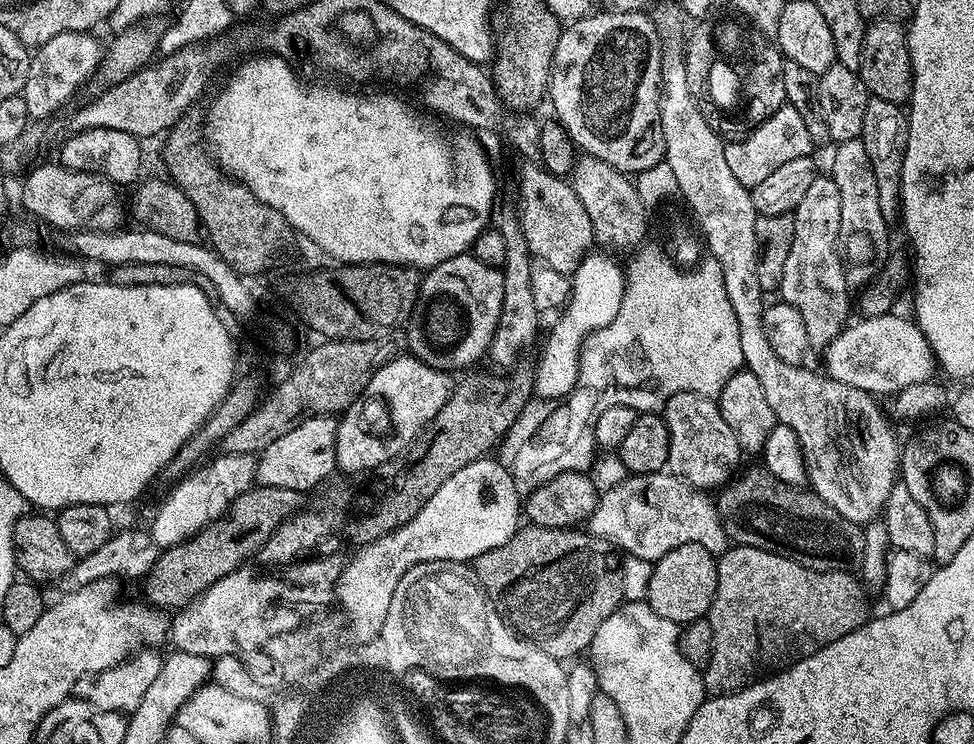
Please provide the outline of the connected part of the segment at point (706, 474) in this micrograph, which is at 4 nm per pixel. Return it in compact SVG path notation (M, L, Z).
M679 392L664 403L662 415L670 438L667 471L671 475L678 477L679 480L685 480L688 484L701 490L719 489L733 479L734 473L741 467L742 453L734 438L734 430L730 430L730 426L726 426L726 418L722 418L719 403L713 397L693 392Z

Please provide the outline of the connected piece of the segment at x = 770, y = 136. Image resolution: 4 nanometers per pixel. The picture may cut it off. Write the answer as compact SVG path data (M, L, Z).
M785 103L766 122L762 122L753 128L751 132L743 133L739 137L741 140L728 140L724 146L726 163L730 166L730 171L734 173L734 178L742 182L742 186L752 189L758 186L769 176L774 174L786 162L794 162L794 158L806 158L812 156L814 145L810 138L810 130L806 130L806 121L794 106Z

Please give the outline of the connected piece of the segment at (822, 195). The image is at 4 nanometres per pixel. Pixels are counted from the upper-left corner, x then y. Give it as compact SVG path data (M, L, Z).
M818 174L791 215L794 218L794 243L786 257L786 271L782 273L778 296L783 303L794 306L798 314L802 314L809 345L823 350L850 320L850 289L844 277L844 261L840 258L838 247L842 198L838 198L838 186L834 186L831 175Z

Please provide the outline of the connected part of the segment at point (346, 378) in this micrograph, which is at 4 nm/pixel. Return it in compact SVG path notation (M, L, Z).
M383 339L330 340L312 353L307 363L292 376L274 398L263 401L257 416L241 427L230 430L225 449L228 452L259 454L270 446L270 442L282 438L294 426L315 416L330 416L343 413L362 394L362 390L374 378L374 374L394 355L394 349L383 344Z

